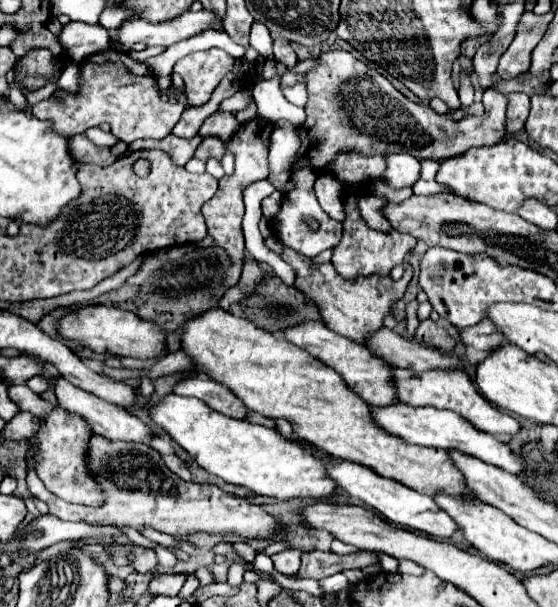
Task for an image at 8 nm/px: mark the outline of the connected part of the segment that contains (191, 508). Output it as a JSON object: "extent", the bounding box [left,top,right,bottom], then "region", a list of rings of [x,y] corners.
{"extent":[47,434,281,538],"region":[[[93,434],[89,438],[87,466],[105,494],[103,506],[91,508],[57,500],[57,504],[47,504],[51,514],[71,522],[119,524],[133,530],[153,528],[171,536],[203,530],[211,534],[235,532],[243,538],[267,538],[281,526],[273,516],[263,512],[259,506],[249,504],[241,496],[227,494],[213,484],[195,484],[181,480],[165,466],[161,454],[147,444],[121,440],[115,442],[105,436]]]}

